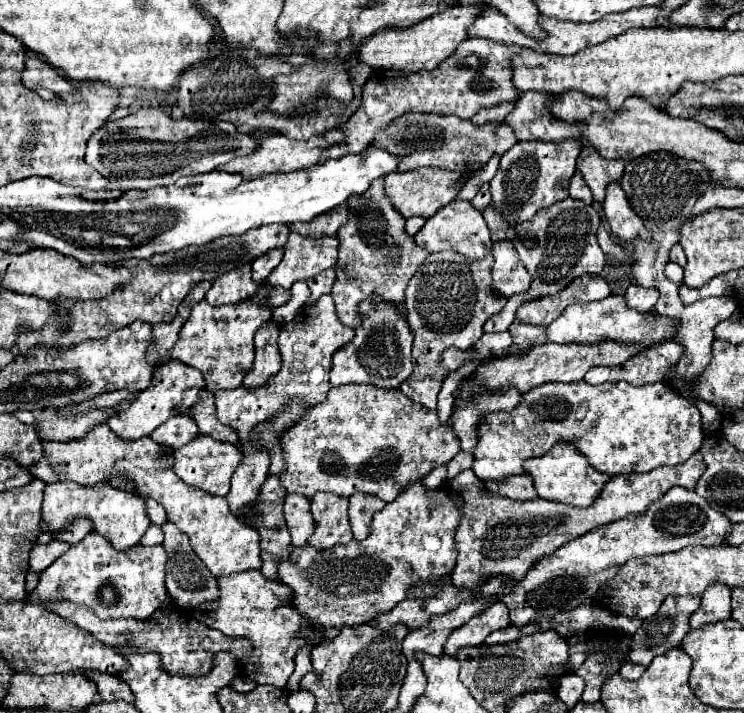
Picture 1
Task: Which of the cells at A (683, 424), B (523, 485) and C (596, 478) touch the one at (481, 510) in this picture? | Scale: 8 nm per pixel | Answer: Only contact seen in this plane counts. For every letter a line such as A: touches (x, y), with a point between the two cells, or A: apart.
A: touches (656, 466)
B: touches (506, 496)
C: touches (576, 506)

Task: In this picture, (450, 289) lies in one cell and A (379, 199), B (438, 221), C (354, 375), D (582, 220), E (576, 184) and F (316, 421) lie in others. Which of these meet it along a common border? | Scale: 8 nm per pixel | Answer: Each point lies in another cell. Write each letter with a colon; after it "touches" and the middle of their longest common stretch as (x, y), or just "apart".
A: touches (407, 285)
B: touches (461, 255)
C: touches (410, 353)
D: touches (492, 314)
E: apart
F: touches (416, 400)

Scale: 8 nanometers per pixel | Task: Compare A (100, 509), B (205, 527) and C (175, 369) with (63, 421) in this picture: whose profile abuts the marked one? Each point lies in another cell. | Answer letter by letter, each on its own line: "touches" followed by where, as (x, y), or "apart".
A: apart
B: touches (76, 438)
C: touches (122, 412)

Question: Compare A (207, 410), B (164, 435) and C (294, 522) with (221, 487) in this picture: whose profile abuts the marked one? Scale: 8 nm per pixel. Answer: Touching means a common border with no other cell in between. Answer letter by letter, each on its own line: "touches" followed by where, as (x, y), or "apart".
A: touches (219, 440)
B: touches (185, 444)
C: apart

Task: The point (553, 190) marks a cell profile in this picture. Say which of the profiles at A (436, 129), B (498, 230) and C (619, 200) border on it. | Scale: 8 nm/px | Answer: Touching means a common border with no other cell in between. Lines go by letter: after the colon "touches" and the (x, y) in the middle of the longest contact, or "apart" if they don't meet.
A: touches (510, 148)
B: touches (501, 216)
C: apart

